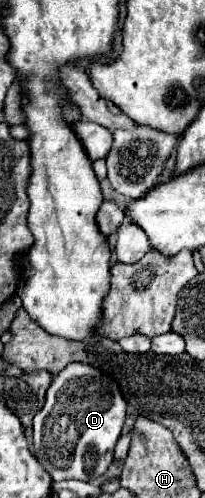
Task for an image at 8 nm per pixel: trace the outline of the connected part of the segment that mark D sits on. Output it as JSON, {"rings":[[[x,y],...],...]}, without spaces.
{"rings":[[[69,363],[47,391],[43,409],[33,419],[33,451],[53,481],[101,477],[113,461],[113,449],[125,423],[125,399],[117,383],[99,369],[83,363]]]}

